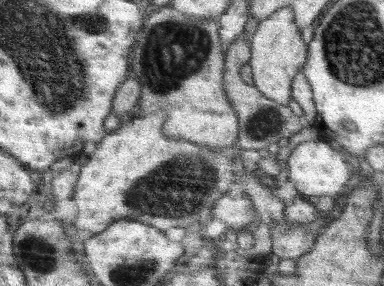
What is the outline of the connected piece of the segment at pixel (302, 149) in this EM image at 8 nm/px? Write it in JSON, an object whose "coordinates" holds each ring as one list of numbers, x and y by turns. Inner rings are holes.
{"coordinates":[[323,138,300,143,292,151,286,151,284,159,288,165,288,180,294,183,294,187,301,195,317,195,318,197,328,195,334,198,336,195,341,195,354,173,354,167,346,163,342,152,334,151,330,143,324,143]]}

